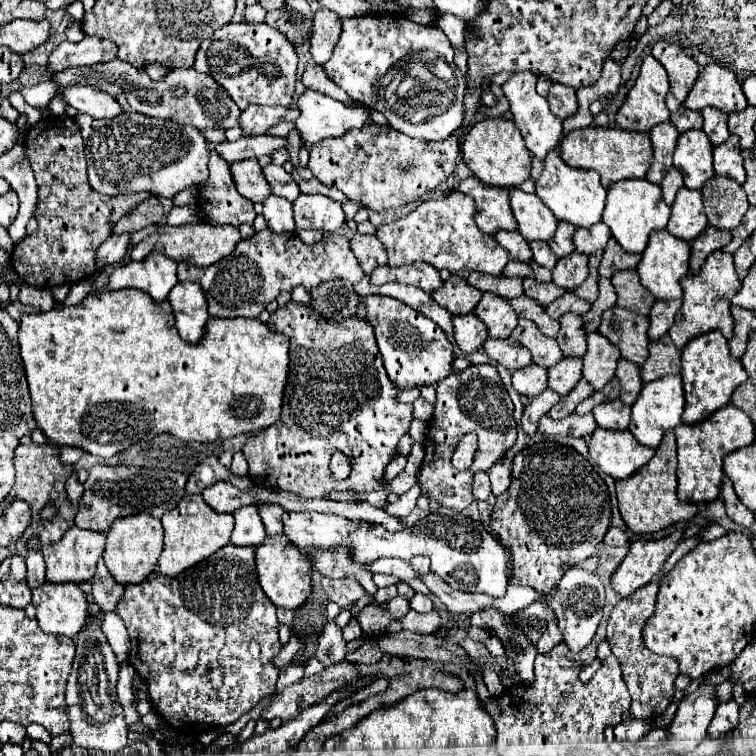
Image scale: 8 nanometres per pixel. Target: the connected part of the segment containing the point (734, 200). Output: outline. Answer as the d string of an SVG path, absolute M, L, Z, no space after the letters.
M715 175L701 187L701 193L705 215L711 227L735 229L749 209L743 187L729 177Z

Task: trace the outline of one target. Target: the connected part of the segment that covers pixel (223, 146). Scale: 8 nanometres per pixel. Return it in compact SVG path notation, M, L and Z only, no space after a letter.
M251 135L251 137L241 137L239 141L223 141L217 143L213 149L221 159L227 163L233 161L243 161L249 157L261 157L261 155L271 155L275 149L281 149L287 145L287 139L281 137L269 137L269 135Z

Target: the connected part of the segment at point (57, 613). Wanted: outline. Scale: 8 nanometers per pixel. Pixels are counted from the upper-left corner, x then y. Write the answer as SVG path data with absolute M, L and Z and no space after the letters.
M45 583L33 589L37 621L45 633L75 639L89 621L89 601L79 585Z

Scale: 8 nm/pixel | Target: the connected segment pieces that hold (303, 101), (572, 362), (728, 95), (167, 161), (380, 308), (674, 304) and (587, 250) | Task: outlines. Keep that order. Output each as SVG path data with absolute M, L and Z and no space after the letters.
M305 91L301 93L301 97L297 99L297 109L299 109L299 117L295 119L295 129L301 137L301 143L305 147L311 147L315 143L319 143L321 139L329 139L329 137L341 137L351 129L361 129L363 125L371 123L369 117L369 109L365 105L343 105L341 101L335 101L323 93L317 91Z
M563 357L557 365L549 369L549 389L557 391L559 395L567 395L581 379L581 367L581 357Z
M709 63L699 73L693 89L689 91L685 107L693 111L701 111L705 107L717 107L725 113L735 113L747 107L747 99L741 91L735 73L729 67Z
M141 113L119 115L109 121L77 117L75 119L85 141L87 175L91 187L101 195L125 195L147 191L155 197L173 199L179 191L203 185L209 169L209 145L199 129L145 117Z
M383 295L367 297L365 309L367 309L367 321L375 327L377 345L379 345L387 375L399 389L437 385L453 371L451 367L453 345L449 343L445 333L441 333L441 329L433 325L433 321L409 309L405 303Z
M655 301L651 313L649 313L649 321L651 321L651 327L649 327L649 339L655 341L659 337L663 337L669 327L673 325L673 319L675 319L675 313L681 309L681 301Z
M595 223L587 229L577 229L573 235L573 245L575 251L591 255L599 249L605 249L609 237L611 237L611 229L605 223Z

